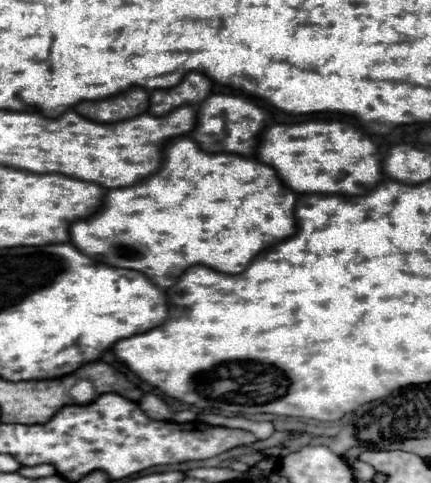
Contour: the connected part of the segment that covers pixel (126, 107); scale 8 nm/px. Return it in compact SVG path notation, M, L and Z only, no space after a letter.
M141 87L99 101L81 101L75 107L79 115L99 123L115 123L115 121L131 119L141 113L147 113L147 109L149 109L149 95Z

